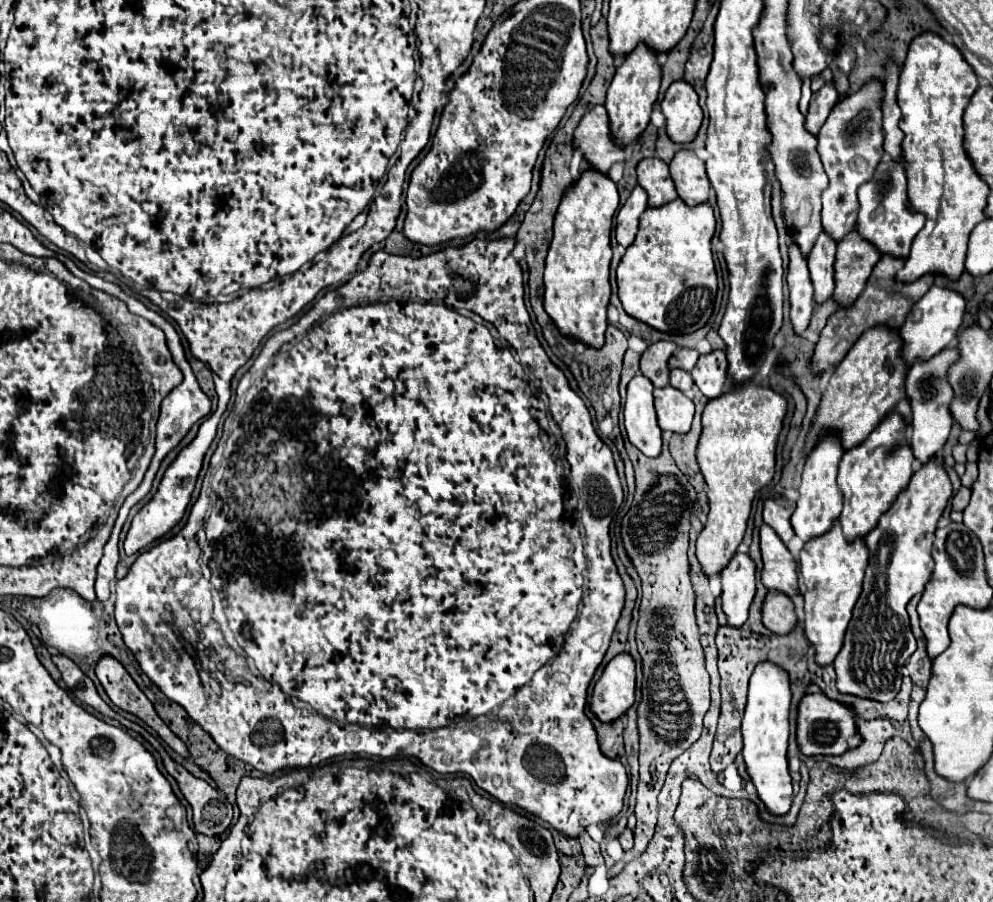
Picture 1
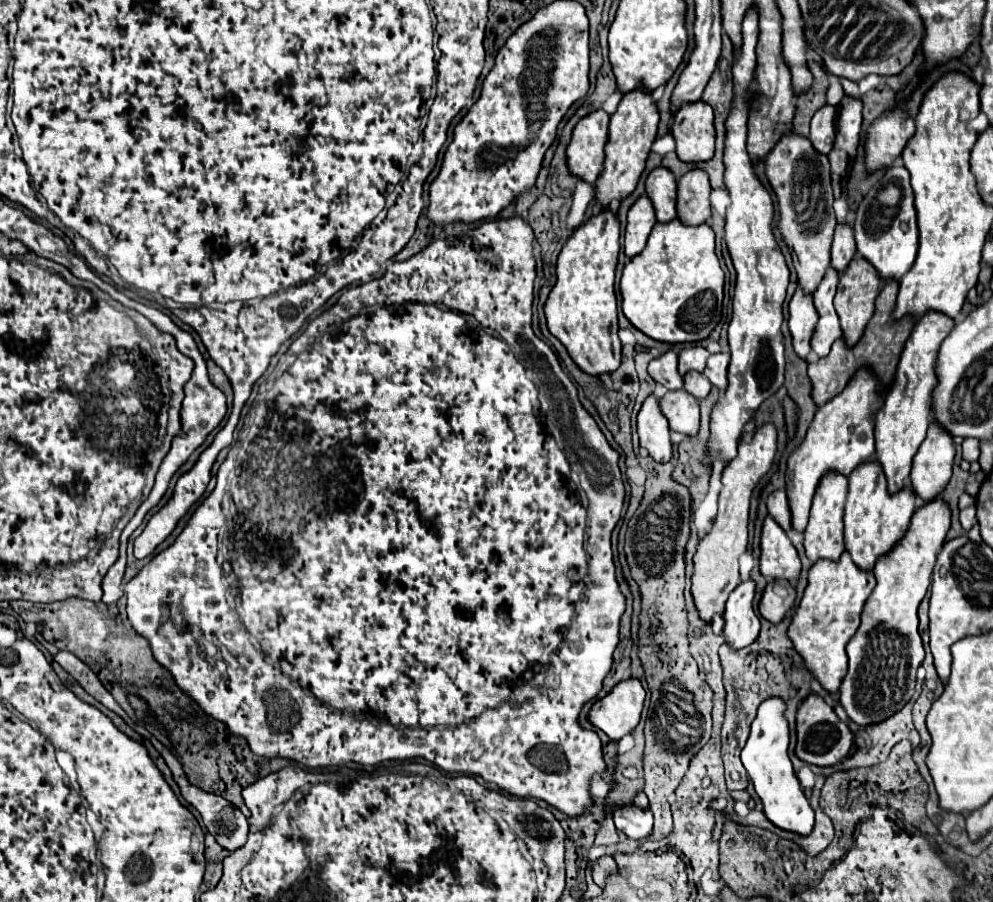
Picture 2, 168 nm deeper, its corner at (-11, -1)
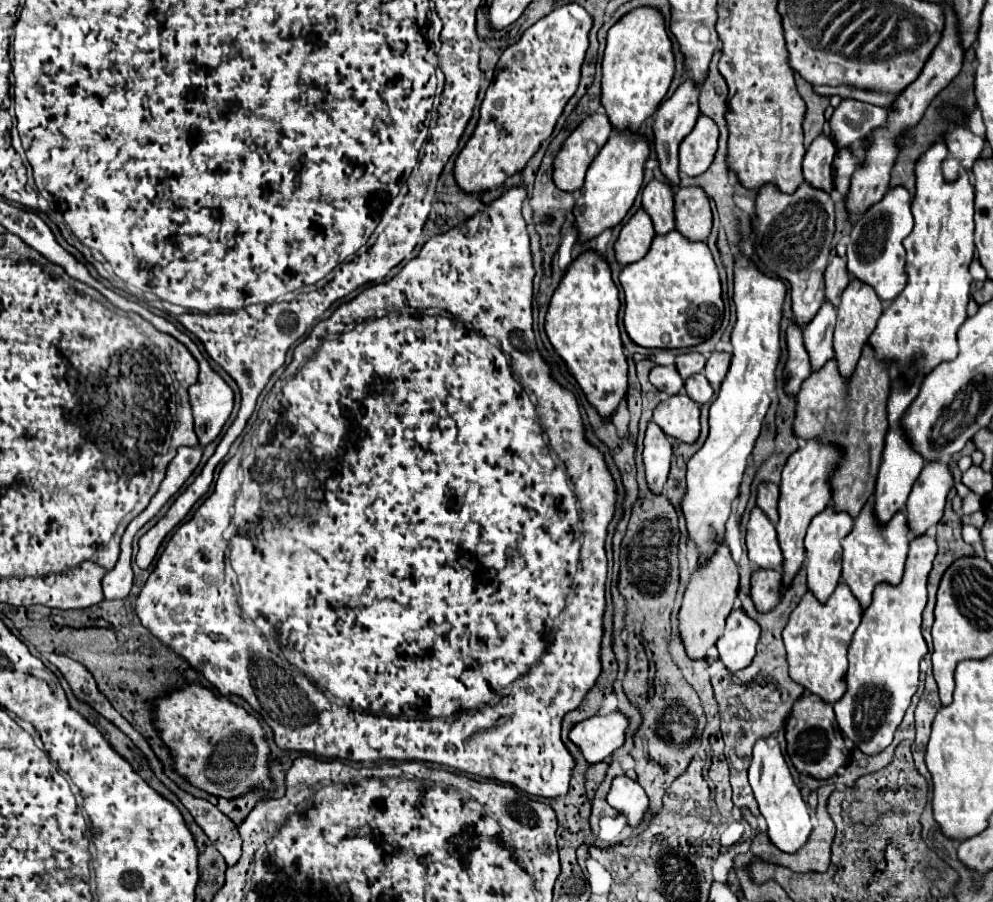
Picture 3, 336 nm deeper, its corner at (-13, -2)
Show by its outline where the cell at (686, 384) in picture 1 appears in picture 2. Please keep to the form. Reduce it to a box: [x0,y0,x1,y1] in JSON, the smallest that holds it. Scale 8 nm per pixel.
[684,372,712,400]

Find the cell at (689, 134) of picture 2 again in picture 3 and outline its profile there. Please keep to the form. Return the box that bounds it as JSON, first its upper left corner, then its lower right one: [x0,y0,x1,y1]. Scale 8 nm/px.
[680,115,718,177]

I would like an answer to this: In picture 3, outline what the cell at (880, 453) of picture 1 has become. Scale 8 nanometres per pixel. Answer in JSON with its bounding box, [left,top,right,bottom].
[842,499,908,611]

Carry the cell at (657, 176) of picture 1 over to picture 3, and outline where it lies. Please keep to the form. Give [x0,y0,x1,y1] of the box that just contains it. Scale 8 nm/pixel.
[642,181,674,235]

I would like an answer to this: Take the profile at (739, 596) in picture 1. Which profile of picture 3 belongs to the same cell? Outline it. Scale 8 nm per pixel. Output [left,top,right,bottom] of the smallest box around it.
[716,609,760,673]

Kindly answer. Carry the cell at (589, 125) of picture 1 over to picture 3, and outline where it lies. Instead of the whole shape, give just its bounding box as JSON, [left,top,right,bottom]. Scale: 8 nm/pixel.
[552,115,612,191]

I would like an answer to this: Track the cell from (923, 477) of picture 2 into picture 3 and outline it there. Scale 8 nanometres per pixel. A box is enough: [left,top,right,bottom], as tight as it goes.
[906,463,952,537]

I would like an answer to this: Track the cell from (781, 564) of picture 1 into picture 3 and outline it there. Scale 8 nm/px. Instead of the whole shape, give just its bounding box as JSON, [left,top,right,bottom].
[746,507,782,571]

